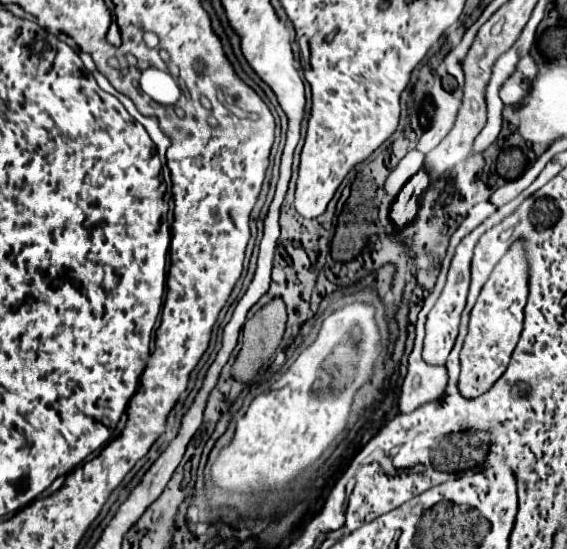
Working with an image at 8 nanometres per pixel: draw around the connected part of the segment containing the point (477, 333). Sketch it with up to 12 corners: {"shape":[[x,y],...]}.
{"shape":[[519,239],[471,311],[459,391],[485,393],[523,329],[529,263]]}

